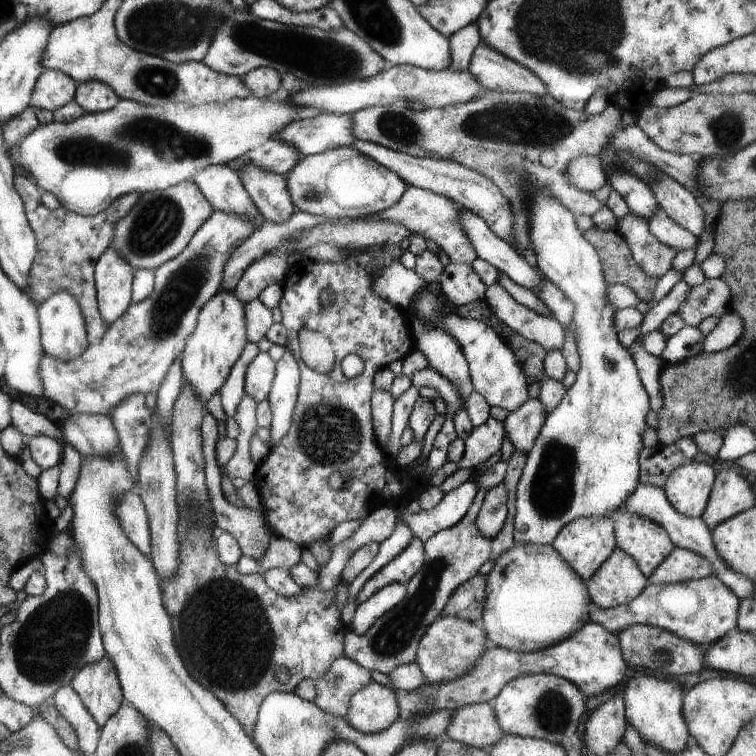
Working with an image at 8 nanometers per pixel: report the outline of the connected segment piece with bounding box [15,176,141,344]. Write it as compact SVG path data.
M15 176L15 186L19 196L23 198L27 220L35 232L37 238L37 258L33 262L31 270L31 292L35 302L45 302L57 292L69 292L81 310L81 316L85 320L85 330L87 330L87 342L97 344L105 330L107 324L101 320L99 308L97 308L97 292L95 292L95 264L99 262L99 256L111 246L113 242L113 230L115 224L137 204L141 198L139 192L129 192L125 196L119 196L115 202L111 202L103 212L95 216L79 216L65 206L59 206L55 210L47 210L41 204L41 194L43 190L29 178L25 176Z

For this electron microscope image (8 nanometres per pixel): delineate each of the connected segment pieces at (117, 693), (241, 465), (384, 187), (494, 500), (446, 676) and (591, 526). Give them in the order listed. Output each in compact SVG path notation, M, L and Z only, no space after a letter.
M107 654L97 662L83 664L83 668L79 668L71 678L69 686L81 696L99 728L103 728L107 720L125 704L115 662Z
M247 394L237 404L237 410L235 410L235 416L233 416L233 420L239 426L237 448L235 448L233 456L229 458L229 462L221 468L223 474L227 474L229 478L239 476L239 478L245 478L247 482L251 482L253 474L257 470L257 464L253 464L253 460L249 458L249 438L257 430L257 422L255 422L257 404L259 402L253 396L247 396Z
M333 148L323 154L303 156L285 174L287 190L297 212L321 216L325 220L361 220L385 212L397 204L409 184L393 170L381 166L353 148Z
M497 484L497 486L489 488L487 494L483 496L483 504L475 518L475 526L483 532L483 536L493 540L507 520L507 512L509 512L509 508L507 508L505 486Z
M439 618L433 620L425 634L419 640L417 648L417 664L427 680L427 684L441 684L451 682L459 676L463 676L489 648L489 640L485 638L483 628L477 628L475 624L461 620L461 618Z
M613 516L609 518L577 518L569 524L565 524L551 546L561 554L561 558L573 568L577 576L581 576L585 582L591 580L595 570L611 556L611 552L617 548L615 544L615 530L613 530Z

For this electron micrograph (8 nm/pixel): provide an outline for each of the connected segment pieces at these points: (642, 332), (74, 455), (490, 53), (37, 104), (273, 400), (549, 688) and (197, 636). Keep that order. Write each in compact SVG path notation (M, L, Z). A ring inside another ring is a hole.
M681 278L673 290L669 290L669 294L659 302L659 304L651 304L647 306L647 310L643 310L643 324L639 326L639 336L637 340L627 348L633 356L635 368L639 372L641 384L649 396L649 408L659 412L663 408L663 394L661 394L661 386L659 386L659 372L663 368L663 360L651 356L645 348L643 348L643 340L645 336L651 336L659 330L659 326L663 324L663 320L667 318L667 314L673 314L675 308L681 304L681 300L685 298L685 294L691 290L691 286Z
M11 400L11 406L9 406L9 414L11 414L11 426L15 426L23 436L27 436L27 440L33 438L33 436L49 436L49 438L55 438L55 440L61 442L63 452L61 452L61 462L57 464L59 470L61 470L57 496L67 500L71 496L77 480L79 480L83 456L75 450L75 446L71 446L69 442L63 442L65 438L63 438L61 426L47 420L45 416L35 414L27 406L13 402L13 400Z
M477 46L473 50L467 70L487 92L529 94L537 98L547 94L545 82L535 72L511 58L505 58L489 46Z
M45 70L35 82L35 90L31 94L31 108L53 112L69 104L75 98L75 92L77 82L73 78L63 72Z
M287 344L283 356L275 362L275 378L271 392L267 396L267 402L271 406L271 442L273 446L287 434L293 418L293 410L297 404L297 394L299 394L299 382L301 382L301 372L299 372L299 360L295 358L295 350Z
M527 674L521 678L513 678L489 702L489 706L495 710L503 734L547 740L559 746L563 738L573 736L577 722L583 714L583 704L585 694L573 682L553 674Z
M189 386L181 388L179 398L173 406L171 418L171 454L177 476L177 504L179 504L179 566L171 578L161 578L165 608L173 620L175 646L189 670L189 674L209 692L213 692L219 702L231 712L247 736L253 740L253 728L257 722L257 712L261 702L271 692L287 692L293 694L295 686L311 678L313 682L321 680L333 660L343 658L345 636L349 630L347 618L335 604L335 588L321 590L319 582L307 588L293 598L287 598L265 584L263 574L239 574L235 566L227 566L219 560L217 544L215 544L215 516L213 504L205 484L205 458L203 458L203 438L201 438L201 422L205 416L205 404L195 396ZM285 668L289 678L285 684L275 680L275 670Z

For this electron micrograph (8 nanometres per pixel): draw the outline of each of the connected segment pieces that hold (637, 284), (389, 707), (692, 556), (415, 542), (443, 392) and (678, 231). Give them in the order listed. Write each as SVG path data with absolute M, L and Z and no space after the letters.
M595 226L585 230L583 236L595 248L595 252L601 260L605 282L609 286L627 286L633 290L633 294L639 298L639 302L649 304L659 280L649 278L639 268L639 264L631 256L627 240L617 230L601 232Z
M367 682L363 688L359 688L351 700L347 714L343 720L363 734L375 734L389 728L399 718L399 704L397 694L393 688Z
M673 548L665 560L651 572L647 584L679 584L713 576L711 564L691 550Z
M411 538L411 542L401 550L401 554L397 554L393 560L389 560L379 572L375 572L361 588L361 592L357 594L355 602L361 604L365 602L369 596L373 596L377 590L399 582L405 584L409 582L409 578L423 566L425 562L425 544L419 538Z
M427 366L423 370L417 370L415 374L411 374L411 382L413 382L415 388L423 386L423 388L435 388L439 392L439 396L443 398L443 402L447 406L447 412L445 412L447 420L453 420L453 416L463 408L465 400L461 398L461 392L455 386L455 382L451 382L449 378L445 378L435 368Z
M663 210L655 212L649 220L649 232L663 244L673 248L677 254L687 252L699 244L699 238L675 224Z

